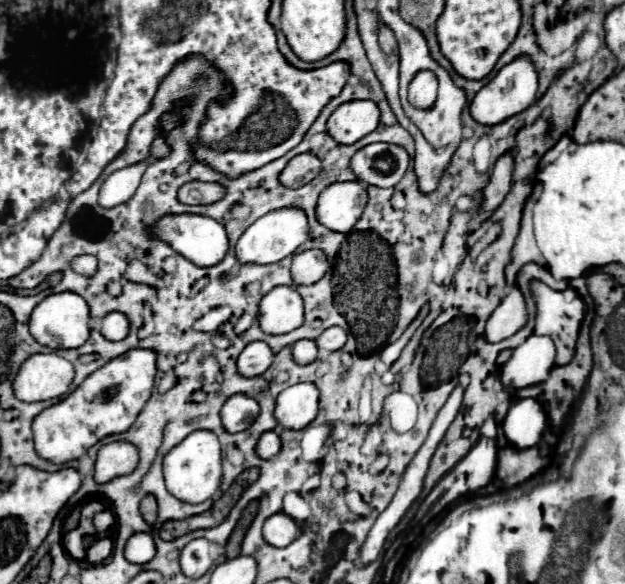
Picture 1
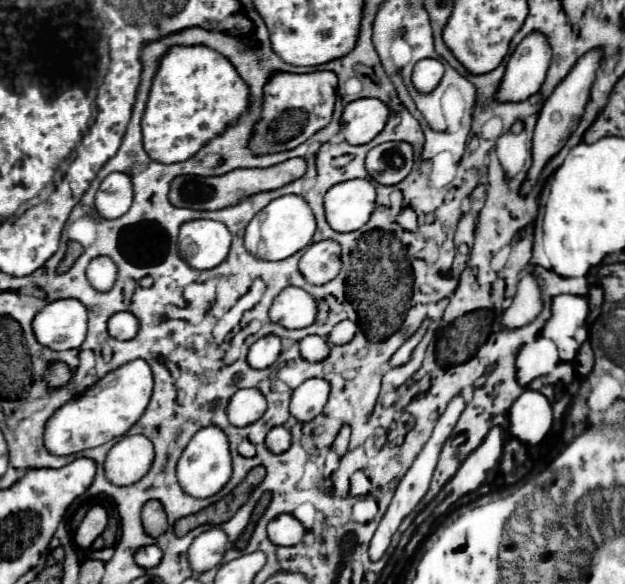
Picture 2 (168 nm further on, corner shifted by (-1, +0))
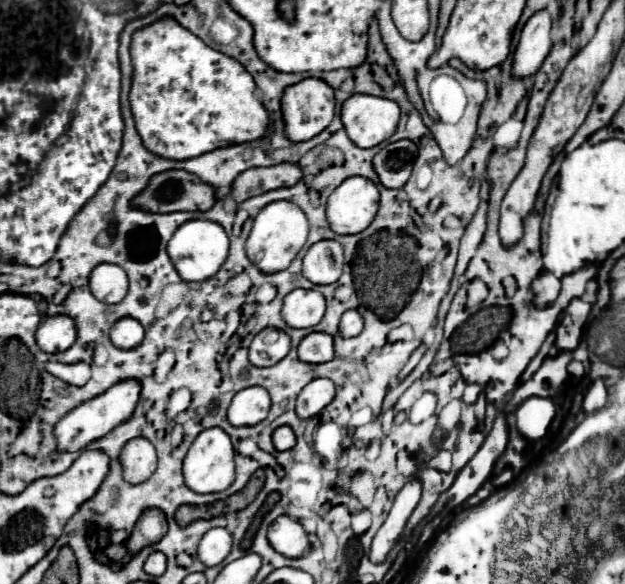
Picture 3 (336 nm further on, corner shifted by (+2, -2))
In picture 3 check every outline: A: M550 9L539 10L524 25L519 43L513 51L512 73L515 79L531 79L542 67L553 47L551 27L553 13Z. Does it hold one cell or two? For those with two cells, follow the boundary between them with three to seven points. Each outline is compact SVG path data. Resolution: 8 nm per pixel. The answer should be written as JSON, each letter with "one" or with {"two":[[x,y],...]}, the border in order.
{"A":"one"}

